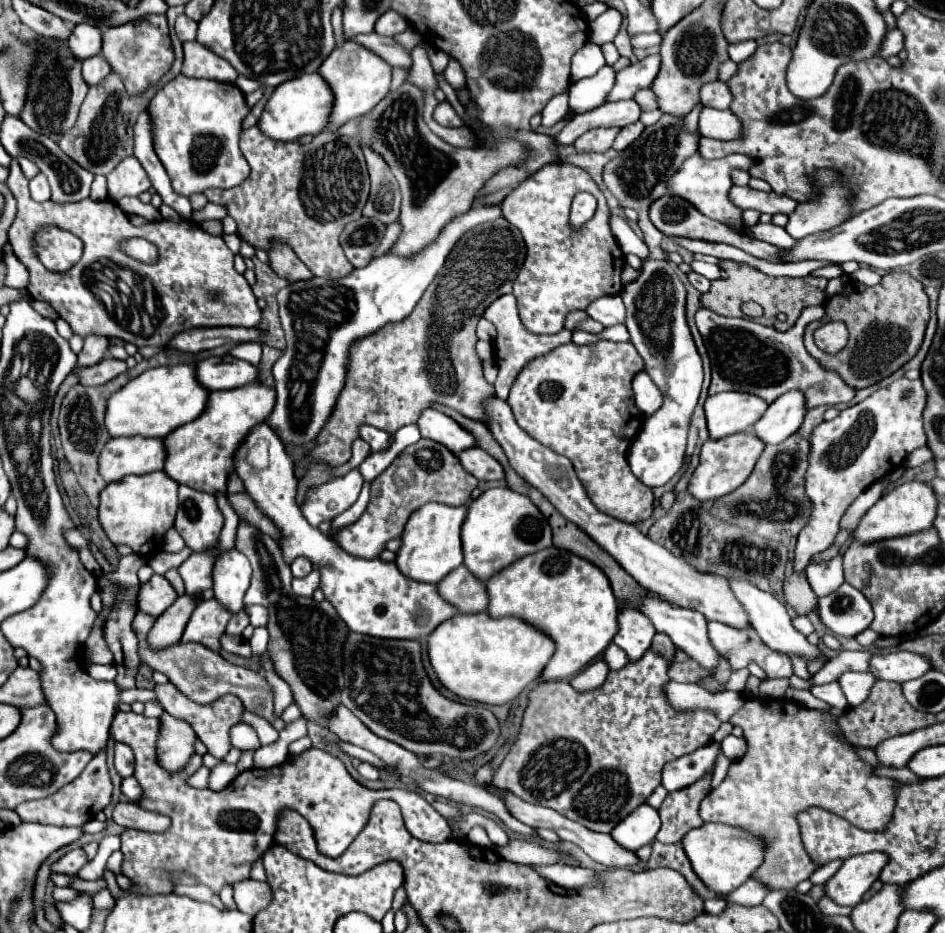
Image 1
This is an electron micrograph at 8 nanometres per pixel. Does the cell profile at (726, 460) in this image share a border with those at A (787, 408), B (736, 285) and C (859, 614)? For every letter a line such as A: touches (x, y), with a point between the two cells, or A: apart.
A: touches (758, 437)
B: apart
C: apart

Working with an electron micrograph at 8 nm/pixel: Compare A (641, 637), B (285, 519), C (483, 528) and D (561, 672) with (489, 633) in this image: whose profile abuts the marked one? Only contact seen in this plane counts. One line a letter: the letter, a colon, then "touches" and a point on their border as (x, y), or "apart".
A: apart
B: touches (439, 624)
C: apart
D: touches (531, 627)

